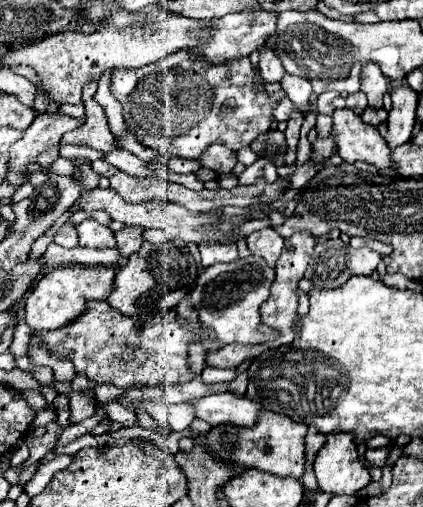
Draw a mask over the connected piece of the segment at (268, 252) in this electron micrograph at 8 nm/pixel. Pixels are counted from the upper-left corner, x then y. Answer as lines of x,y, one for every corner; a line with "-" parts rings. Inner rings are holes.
274,228
258,230
258,232
250,234
246,238
246,242
248,242
248,250
256,256
262,256
268,262
268,266
276,264
276,260
280,258
282,246
284,246
284,238
278,236
278,232
274,232

